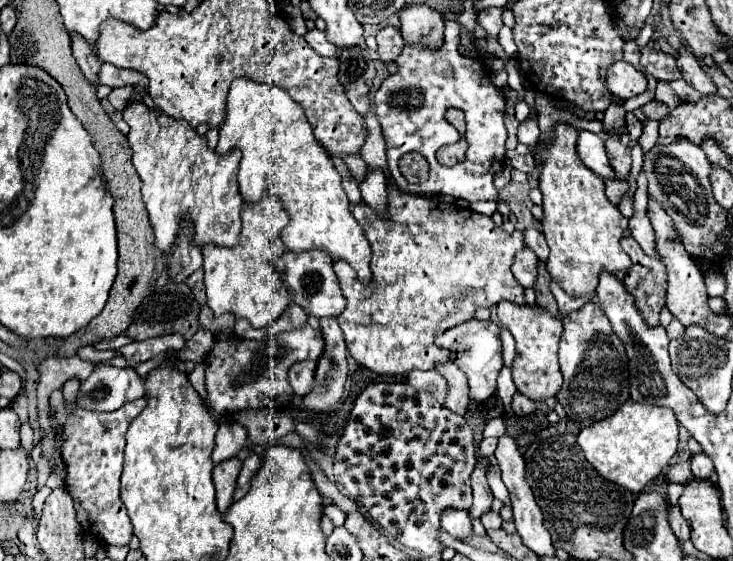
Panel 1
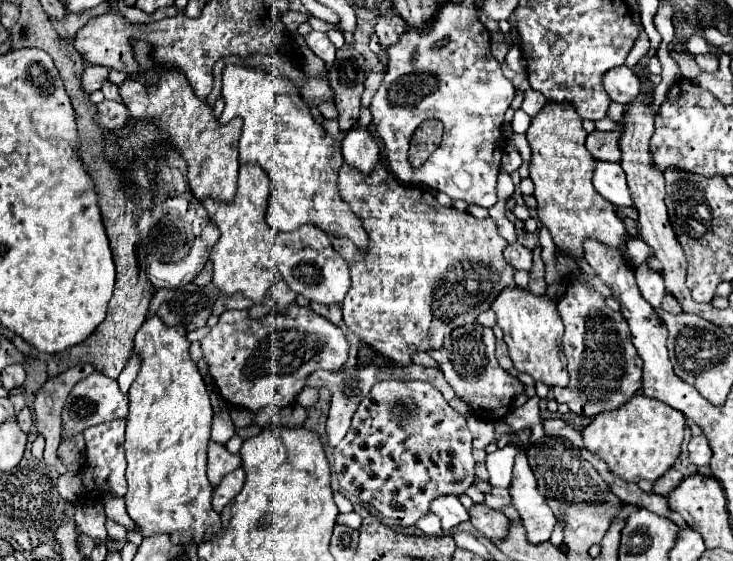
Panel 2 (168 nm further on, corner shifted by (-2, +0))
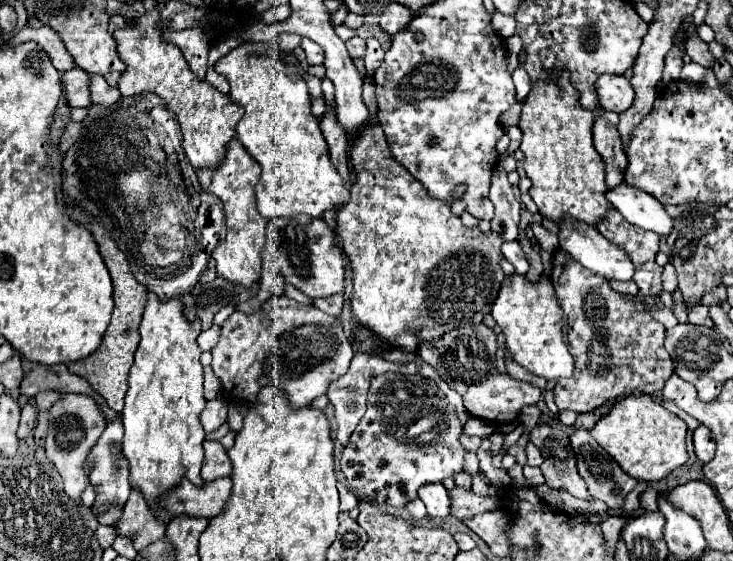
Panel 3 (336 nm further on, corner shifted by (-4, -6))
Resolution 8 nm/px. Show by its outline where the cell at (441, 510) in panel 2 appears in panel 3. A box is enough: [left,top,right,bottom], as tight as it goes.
[420,485,450,519]

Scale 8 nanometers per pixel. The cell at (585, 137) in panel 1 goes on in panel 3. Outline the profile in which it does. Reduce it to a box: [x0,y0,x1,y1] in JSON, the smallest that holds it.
[606,183,672,235]

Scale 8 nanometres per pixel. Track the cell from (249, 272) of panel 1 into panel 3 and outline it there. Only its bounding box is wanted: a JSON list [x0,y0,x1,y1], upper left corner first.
[198,139,268,289]

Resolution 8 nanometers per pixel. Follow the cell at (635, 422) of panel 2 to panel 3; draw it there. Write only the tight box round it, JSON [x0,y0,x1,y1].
[590,395,688,483]

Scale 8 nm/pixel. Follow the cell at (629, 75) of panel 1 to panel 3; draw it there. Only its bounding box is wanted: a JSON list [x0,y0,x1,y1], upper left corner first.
[596,75,634,111]

